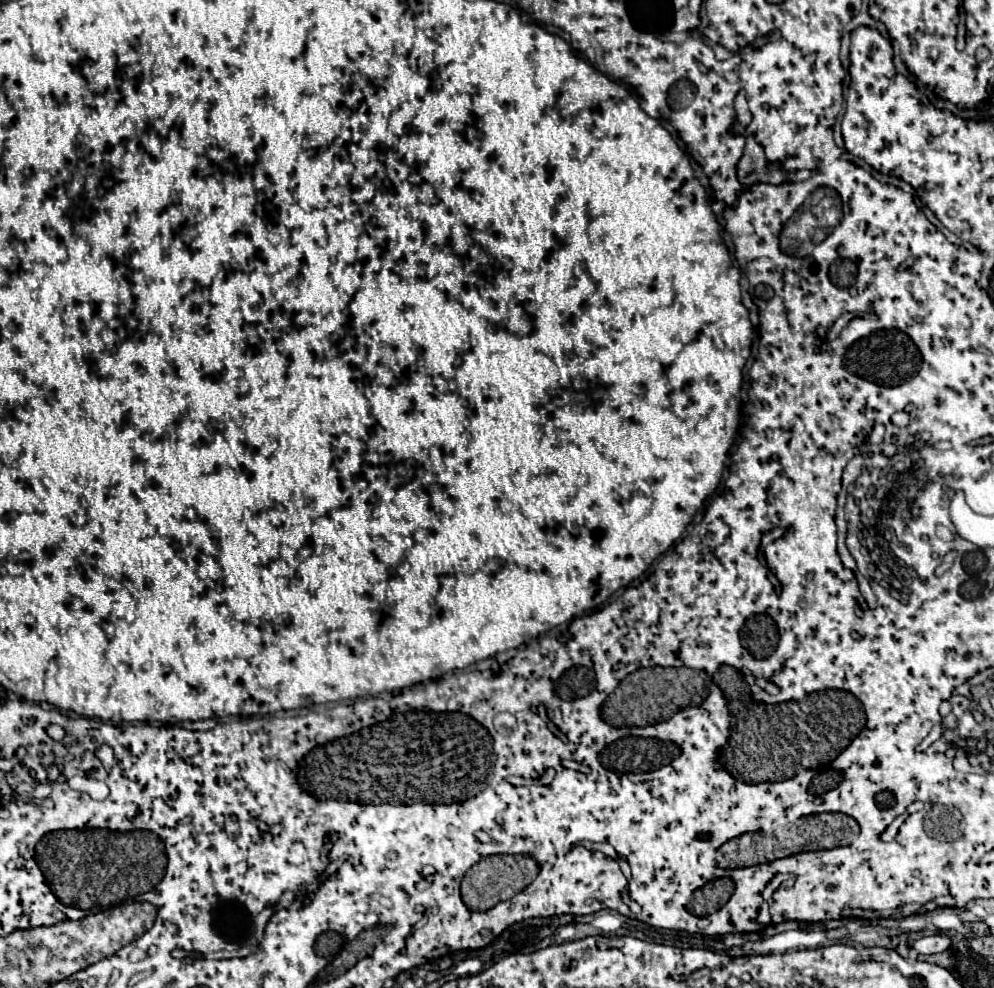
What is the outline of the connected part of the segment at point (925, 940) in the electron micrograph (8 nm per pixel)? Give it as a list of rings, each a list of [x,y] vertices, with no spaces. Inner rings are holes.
[[[930,935],[930,937],[922,937],[914,943],[914,949],[918,953],[924,955],[932,955],[932,953],[942,953],[952,945],[952,941],[946,935]]]

